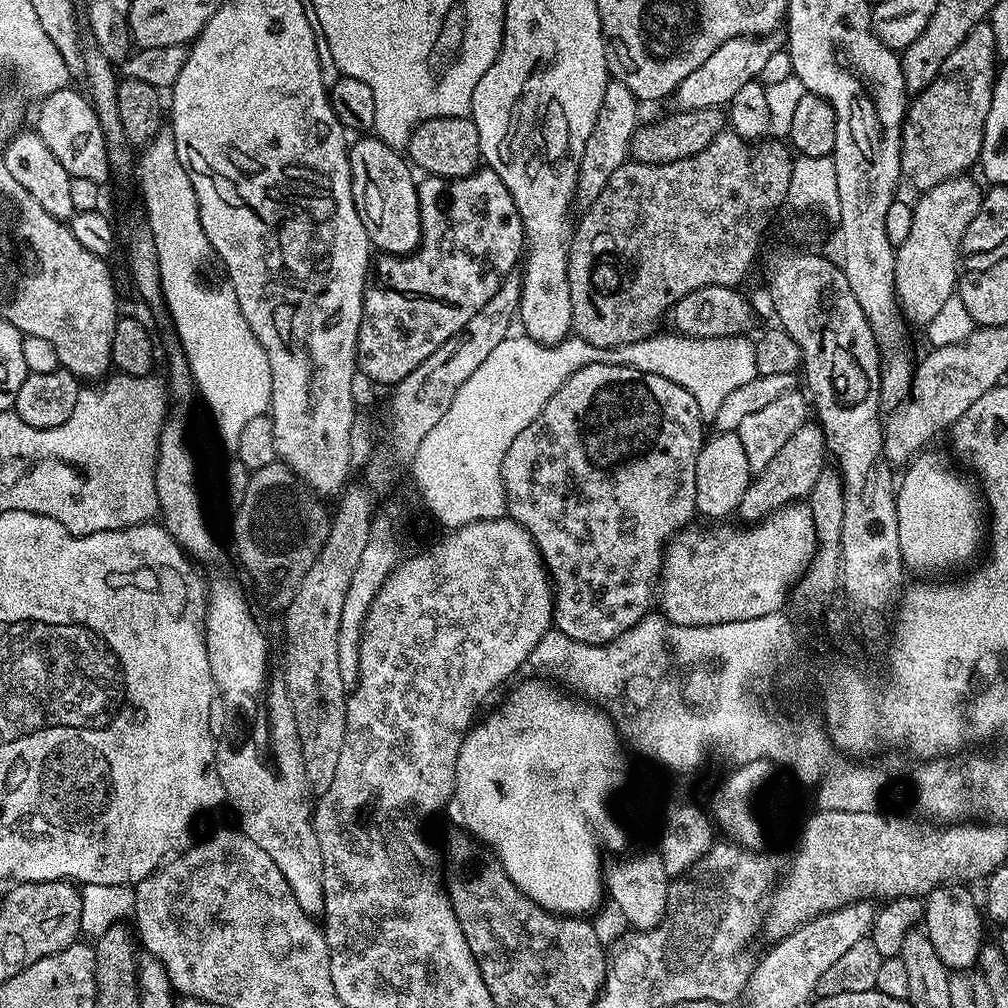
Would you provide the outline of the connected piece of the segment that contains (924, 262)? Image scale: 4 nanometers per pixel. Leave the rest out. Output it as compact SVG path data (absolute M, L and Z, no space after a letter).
M968 174L955 176L954 179L942 182L923 193L919 197L920 201L915 201L912 209L914 222L910 226L910 235L906 242L902 242L902 246L896 249L894 266L894 286L896 296L900 300L900 312L909 325L928 325L930 318L935 318L938 310L942 310L942 306L957 291L958 273L961 271L960 260L962 261L960 251L962 234L966 234L966 226L970 226L974 214L978 214L978 206L984 201L982 188L979 188L970 177Z

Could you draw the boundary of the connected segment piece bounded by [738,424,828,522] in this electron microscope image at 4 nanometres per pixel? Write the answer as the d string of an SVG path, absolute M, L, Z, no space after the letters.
M805 424L793 432L766 470L759 473L749 484L738 509L739 516L746 519L743 520L746 522L759 522L791 503L807 499L821 481L820 473L824 470L825 462L828 462L828 455L824 432L819 425Z

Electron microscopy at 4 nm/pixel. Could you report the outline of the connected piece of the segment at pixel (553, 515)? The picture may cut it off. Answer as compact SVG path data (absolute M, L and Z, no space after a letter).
M591 364L578 370L556 393L546 402L542 414L514 438L510 450L506 450L506 458L502 462L502 478L504 479L504 499L506 512L511 519L531 534L536 541L544 566L554 589L552 597L552 623L555 631L566 634L566 638L574 638L583 644L608 644L626 633L654 608L658 596L660 569L664 566L666 545L677 532L684 531L697 519L696 511L696 456L706 439L704 433L705 417L700 415L698 402L690 390L682 390L674 382L666 378L658 378L658 374L644 374L642 370L634 370L626 366L613 364Z

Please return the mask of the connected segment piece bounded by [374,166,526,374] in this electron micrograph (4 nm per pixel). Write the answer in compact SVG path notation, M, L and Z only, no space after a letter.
M484 166L468 176L448 179L442 176L425 175L419 181L416 193L420 203L420 244L415 252L406 256L381 255L375 261L374 271L382 272L384 280L396 288L404 288L404 373L410 374L442 342L458 334L498 294L505 280L513 275L516 262L521 261L525 251L524 219L510 198L510 190L494 174L494 170Z

